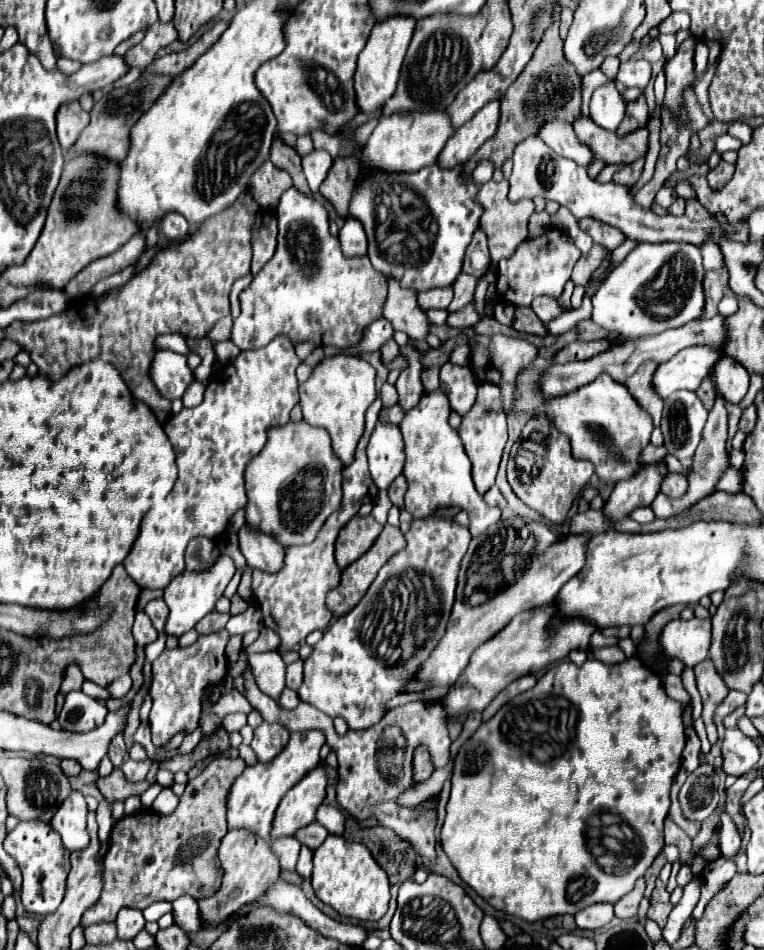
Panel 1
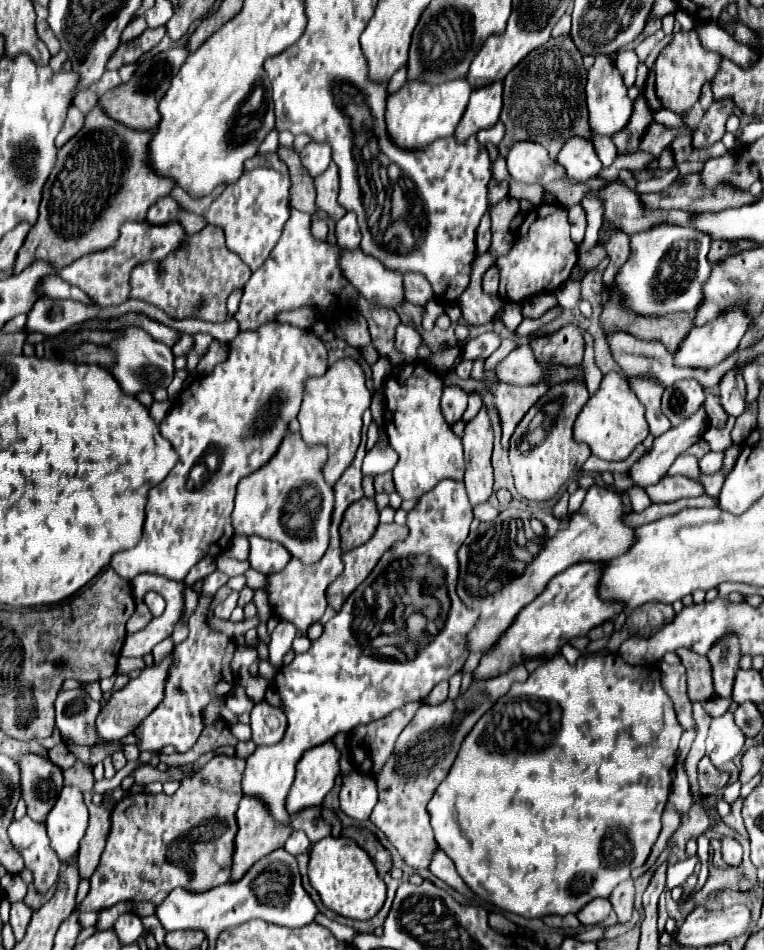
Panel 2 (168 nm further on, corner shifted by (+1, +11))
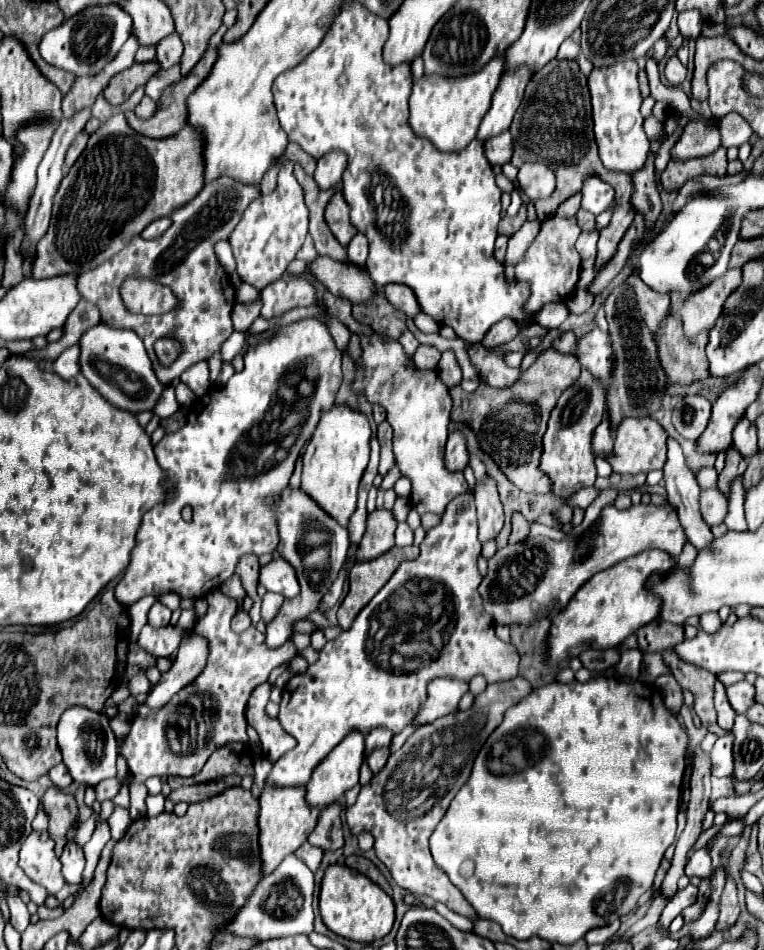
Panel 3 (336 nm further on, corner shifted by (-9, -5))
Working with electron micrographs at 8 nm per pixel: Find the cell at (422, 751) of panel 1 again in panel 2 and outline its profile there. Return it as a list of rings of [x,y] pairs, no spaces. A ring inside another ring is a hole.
[[[519,664],[497,678],[473,682],[467,694],[459,696],[455,702],[447,700],[437,706],[421,708],[411,724],[401,732],[391,760],[387,760],[383,772],[375,776],[379,786],[379,802],[373,808],[371,820],[379,830],[387,834],[391,844],[399,850],[409,866],[417,870],[427,868],[431,862],[431,852],[437,848],[427,804],[433,798],[437,786],[447,776],[463,738],[471,732],[475,722],[511,688],[511,684],[523,682],[527,676],[527,668]]]

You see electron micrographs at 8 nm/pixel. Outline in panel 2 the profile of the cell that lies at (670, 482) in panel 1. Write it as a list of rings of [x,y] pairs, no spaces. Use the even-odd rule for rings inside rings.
[[[663,476],[651,488],[645,488],[653,502],[673,502],[679,498],[691,498],[703,494],[703,486],[687,476]]]

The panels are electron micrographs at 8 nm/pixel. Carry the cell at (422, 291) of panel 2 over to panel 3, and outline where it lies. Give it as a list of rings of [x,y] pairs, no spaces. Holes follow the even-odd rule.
[[[387,284],[387,286],[383,286],[383,294],[395,308],[399,308],[401,312],[405,312],[409,316],[415,316],[421,312],[417,308],[417,300],[413,296],[413,290],[405,284]]]

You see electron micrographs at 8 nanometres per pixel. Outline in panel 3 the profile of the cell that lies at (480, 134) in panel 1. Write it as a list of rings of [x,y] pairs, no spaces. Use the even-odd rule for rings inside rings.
[[[527,66],[511,68],[501,76],[501,84],[497,88],[497,94],[493,94],[491,108],[479,126],[477,140],[485,142],[489,136],[497,136],[509,130],[509,124],[523,100],[523,92],[531,76],[533,76],[533,70]]]

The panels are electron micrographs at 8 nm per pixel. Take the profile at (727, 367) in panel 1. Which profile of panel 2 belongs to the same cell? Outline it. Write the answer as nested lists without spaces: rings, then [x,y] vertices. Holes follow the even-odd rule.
[[[739,368],[729,370],[719,382],[721,406],[729,416],[741,416],[745,410],[745,380]]]

